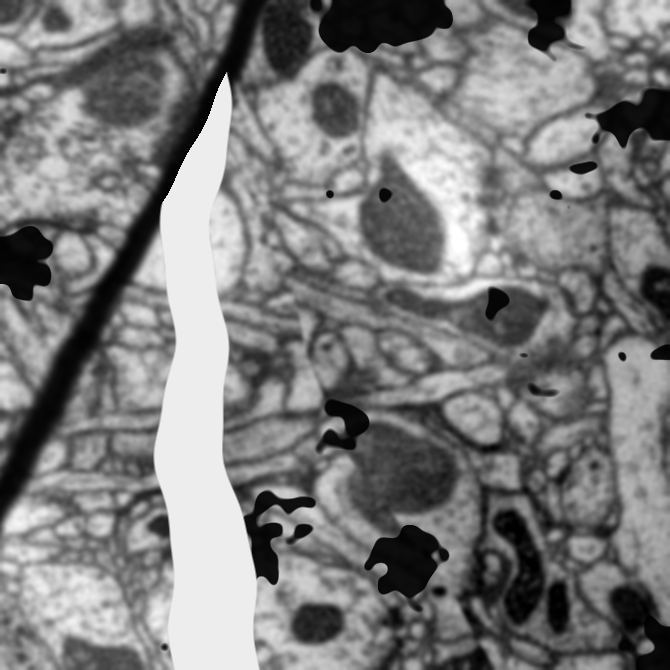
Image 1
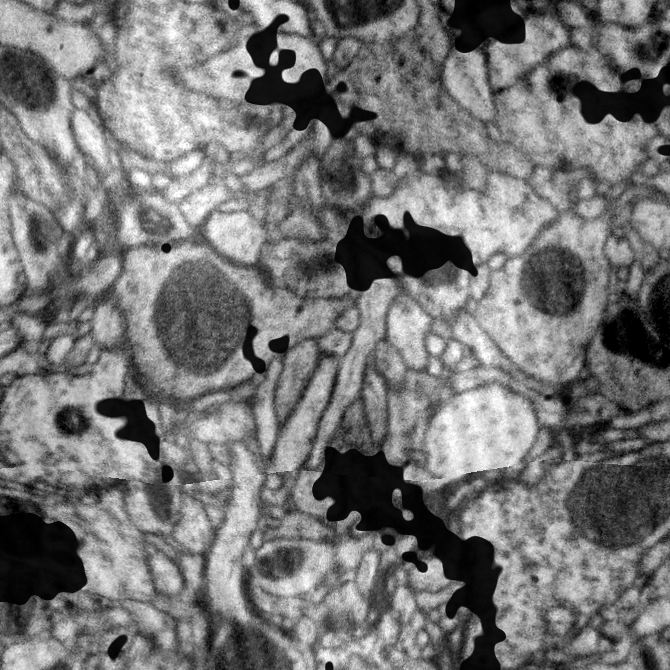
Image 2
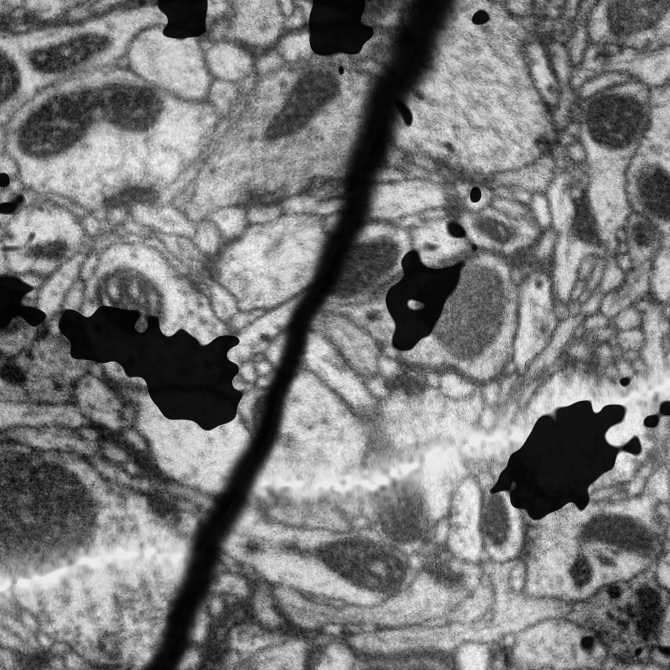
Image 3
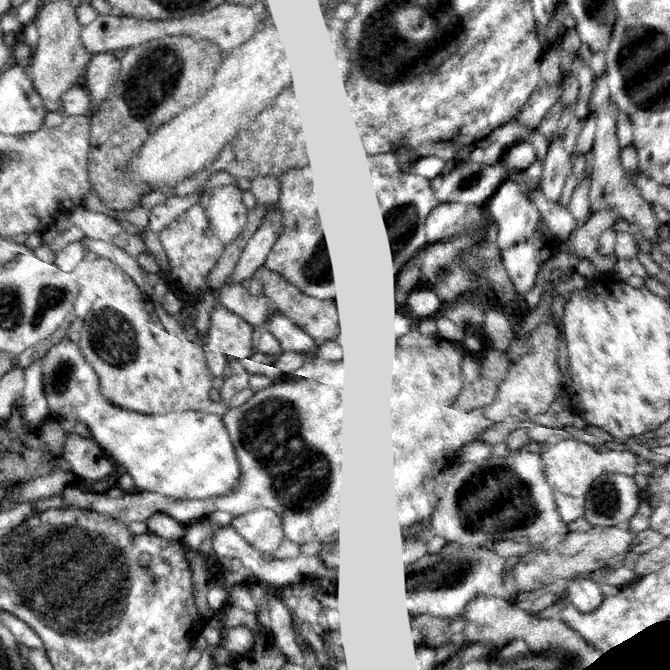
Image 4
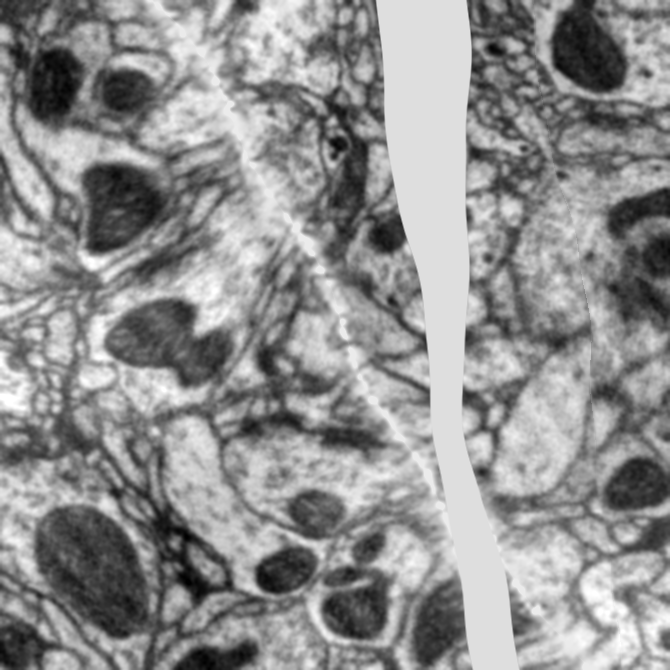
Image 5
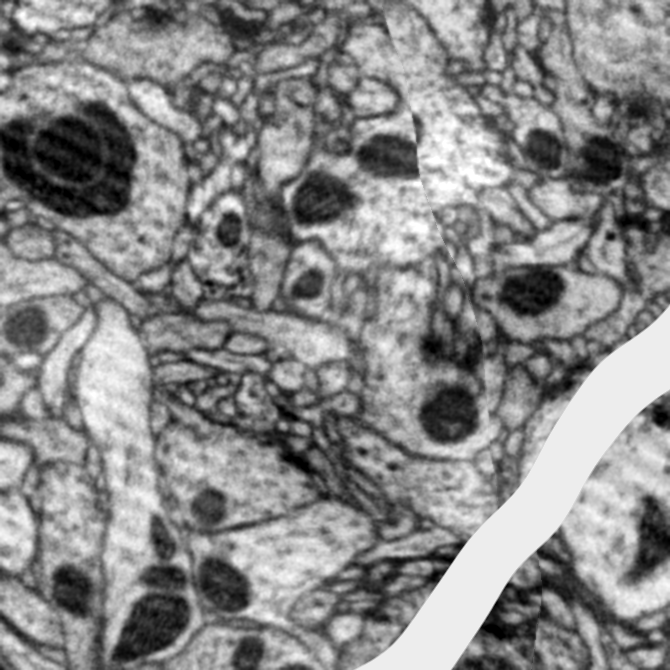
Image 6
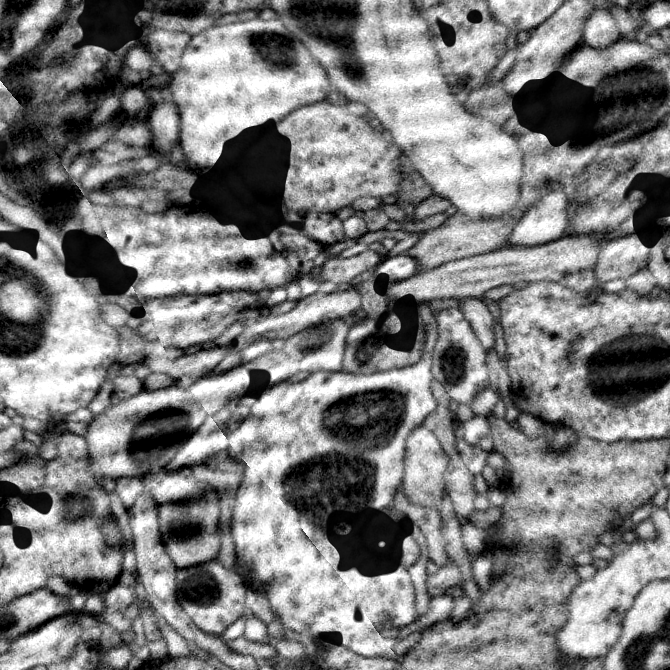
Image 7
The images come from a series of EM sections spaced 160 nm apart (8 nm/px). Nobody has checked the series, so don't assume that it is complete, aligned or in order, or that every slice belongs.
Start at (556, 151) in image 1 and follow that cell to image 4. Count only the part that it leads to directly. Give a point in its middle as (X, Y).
(9, 105)

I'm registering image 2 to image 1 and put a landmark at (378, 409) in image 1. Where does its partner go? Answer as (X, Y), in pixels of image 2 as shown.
(257, 311)

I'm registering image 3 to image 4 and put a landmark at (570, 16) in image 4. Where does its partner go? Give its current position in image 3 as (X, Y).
(580, 122)

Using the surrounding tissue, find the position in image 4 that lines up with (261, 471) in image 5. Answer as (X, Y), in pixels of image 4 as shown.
(163, 379)

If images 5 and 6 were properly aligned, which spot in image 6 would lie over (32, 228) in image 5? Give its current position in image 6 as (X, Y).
(574, 255)

